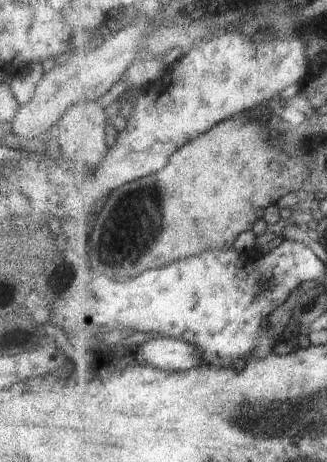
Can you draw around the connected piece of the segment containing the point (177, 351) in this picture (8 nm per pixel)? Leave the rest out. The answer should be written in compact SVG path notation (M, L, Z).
M160 336L146 341L137 349L138 355L154 367L170 371L186 371L204 364L202 351L184 339L166 339Z

